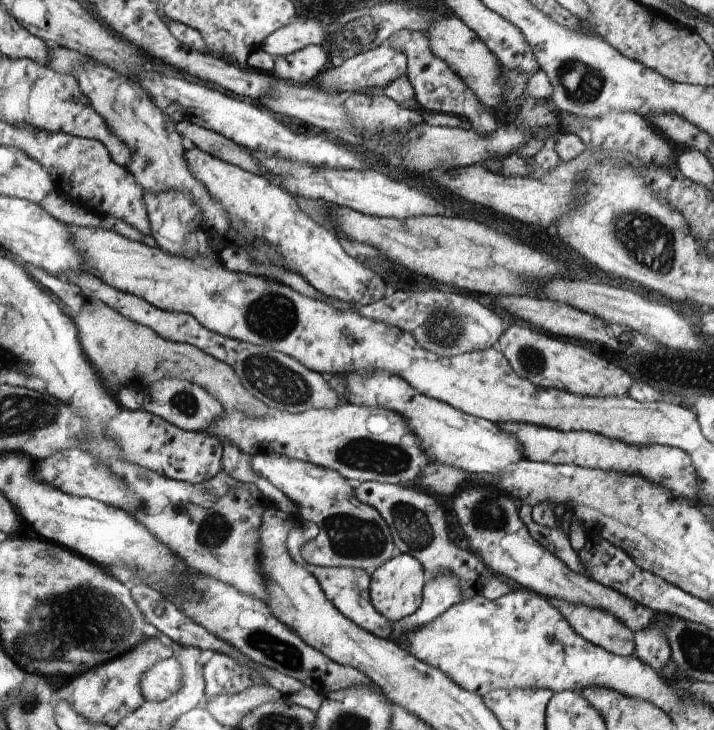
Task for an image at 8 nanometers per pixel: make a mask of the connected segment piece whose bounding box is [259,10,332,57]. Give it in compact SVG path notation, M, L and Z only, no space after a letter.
M299 10L298 16L292 24L274 30L259 48L273 57L292 55L309 45L320 46L326 40L326 34L332 38L332 34L328 32L326 26L324 26L324 30L320 30L320 22L316 22L316 20L304 22L301 10Z

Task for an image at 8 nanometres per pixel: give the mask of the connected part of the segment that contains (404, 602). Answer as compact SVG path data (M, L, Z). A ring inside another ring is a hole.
M395 553L388 562L381 564L374 571L372 576L372 586L369 587L374 608L390 620L391 623L405 619L406 616L413 615L421 607L424 598L424 588L427 574L422 563L415 556L406 553Z

